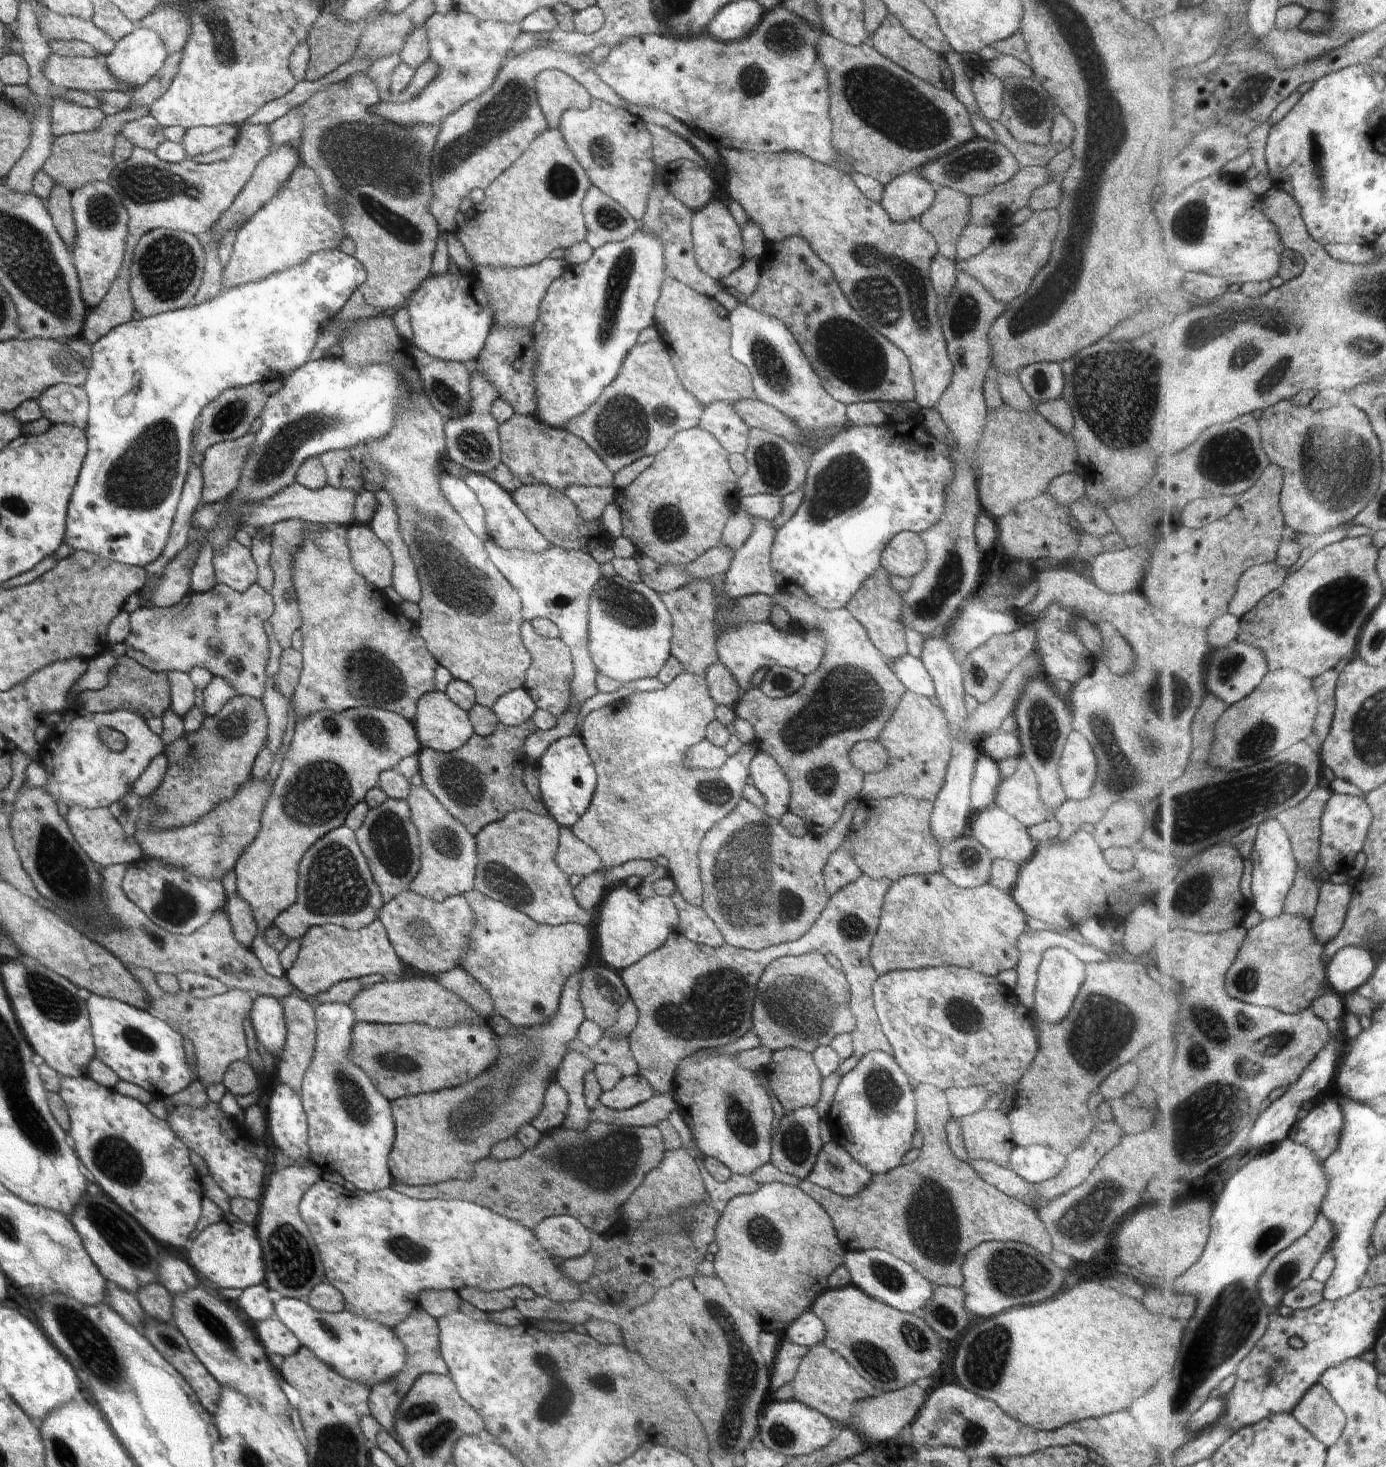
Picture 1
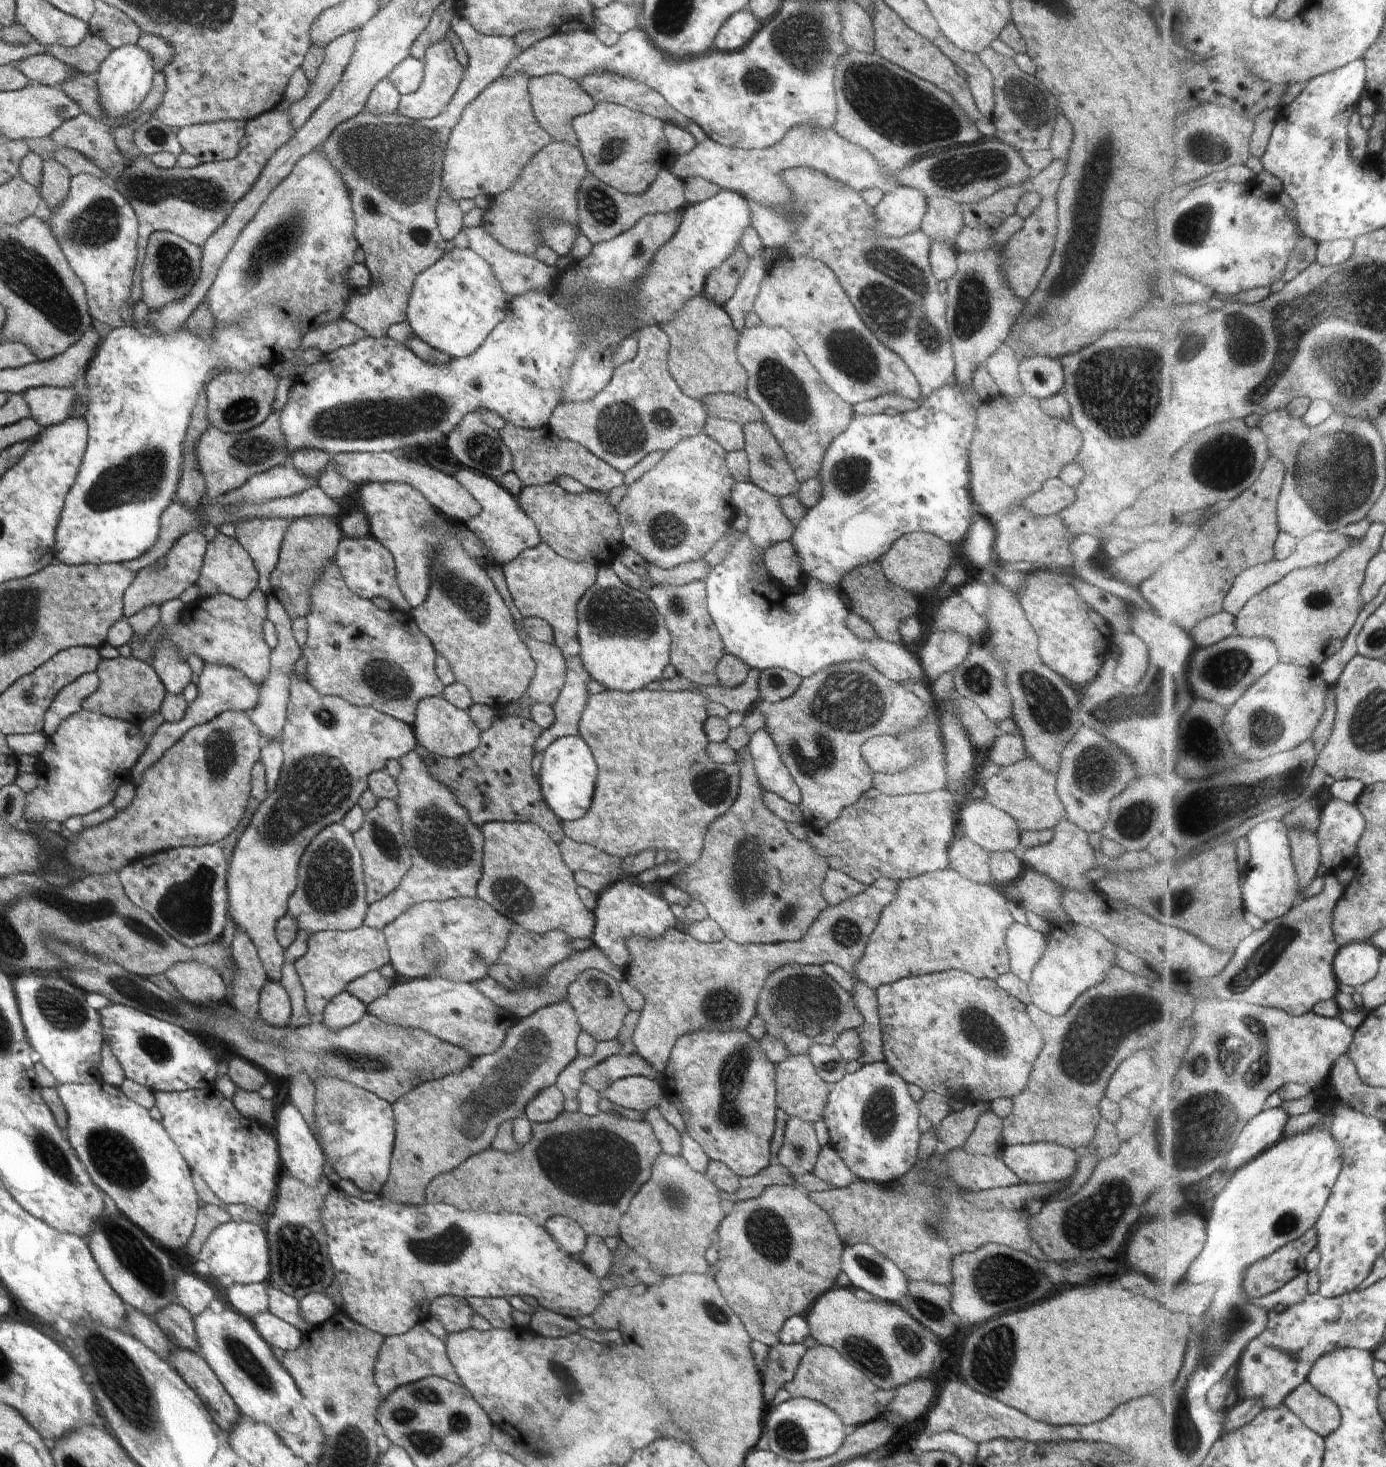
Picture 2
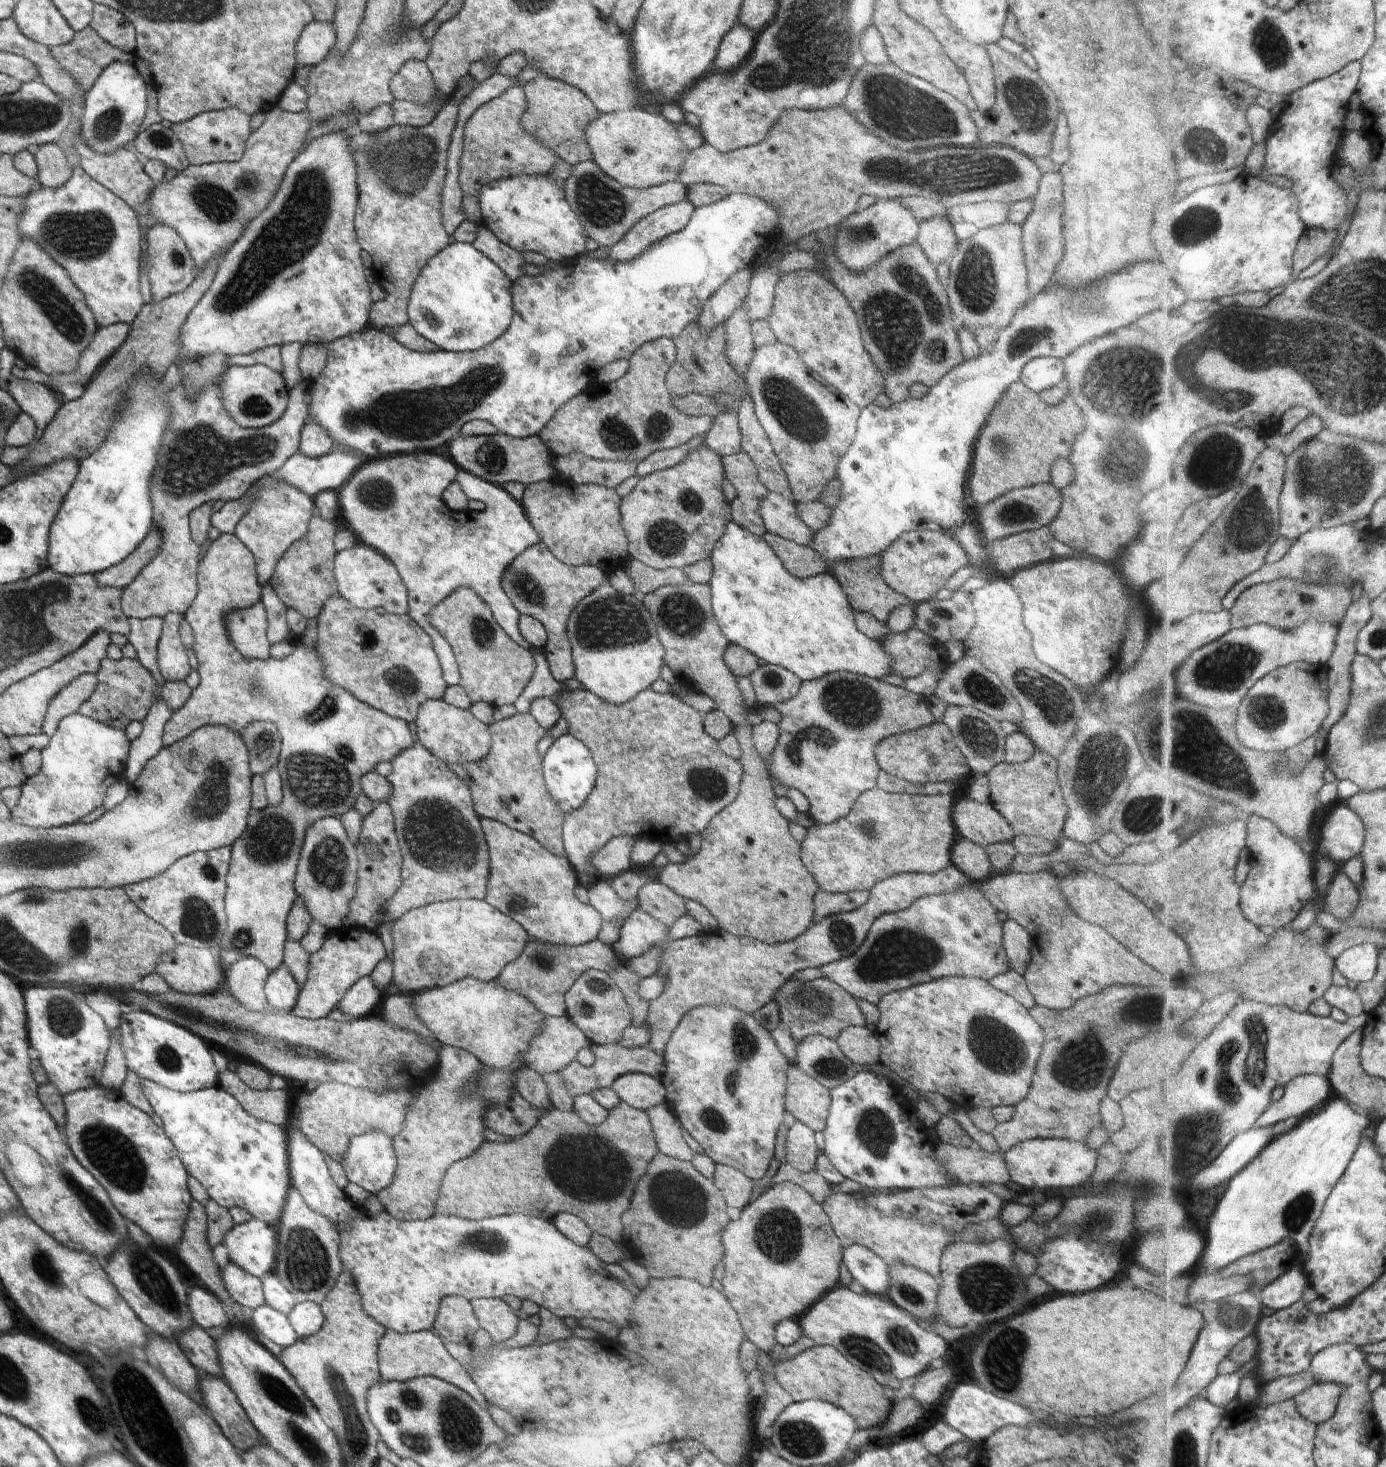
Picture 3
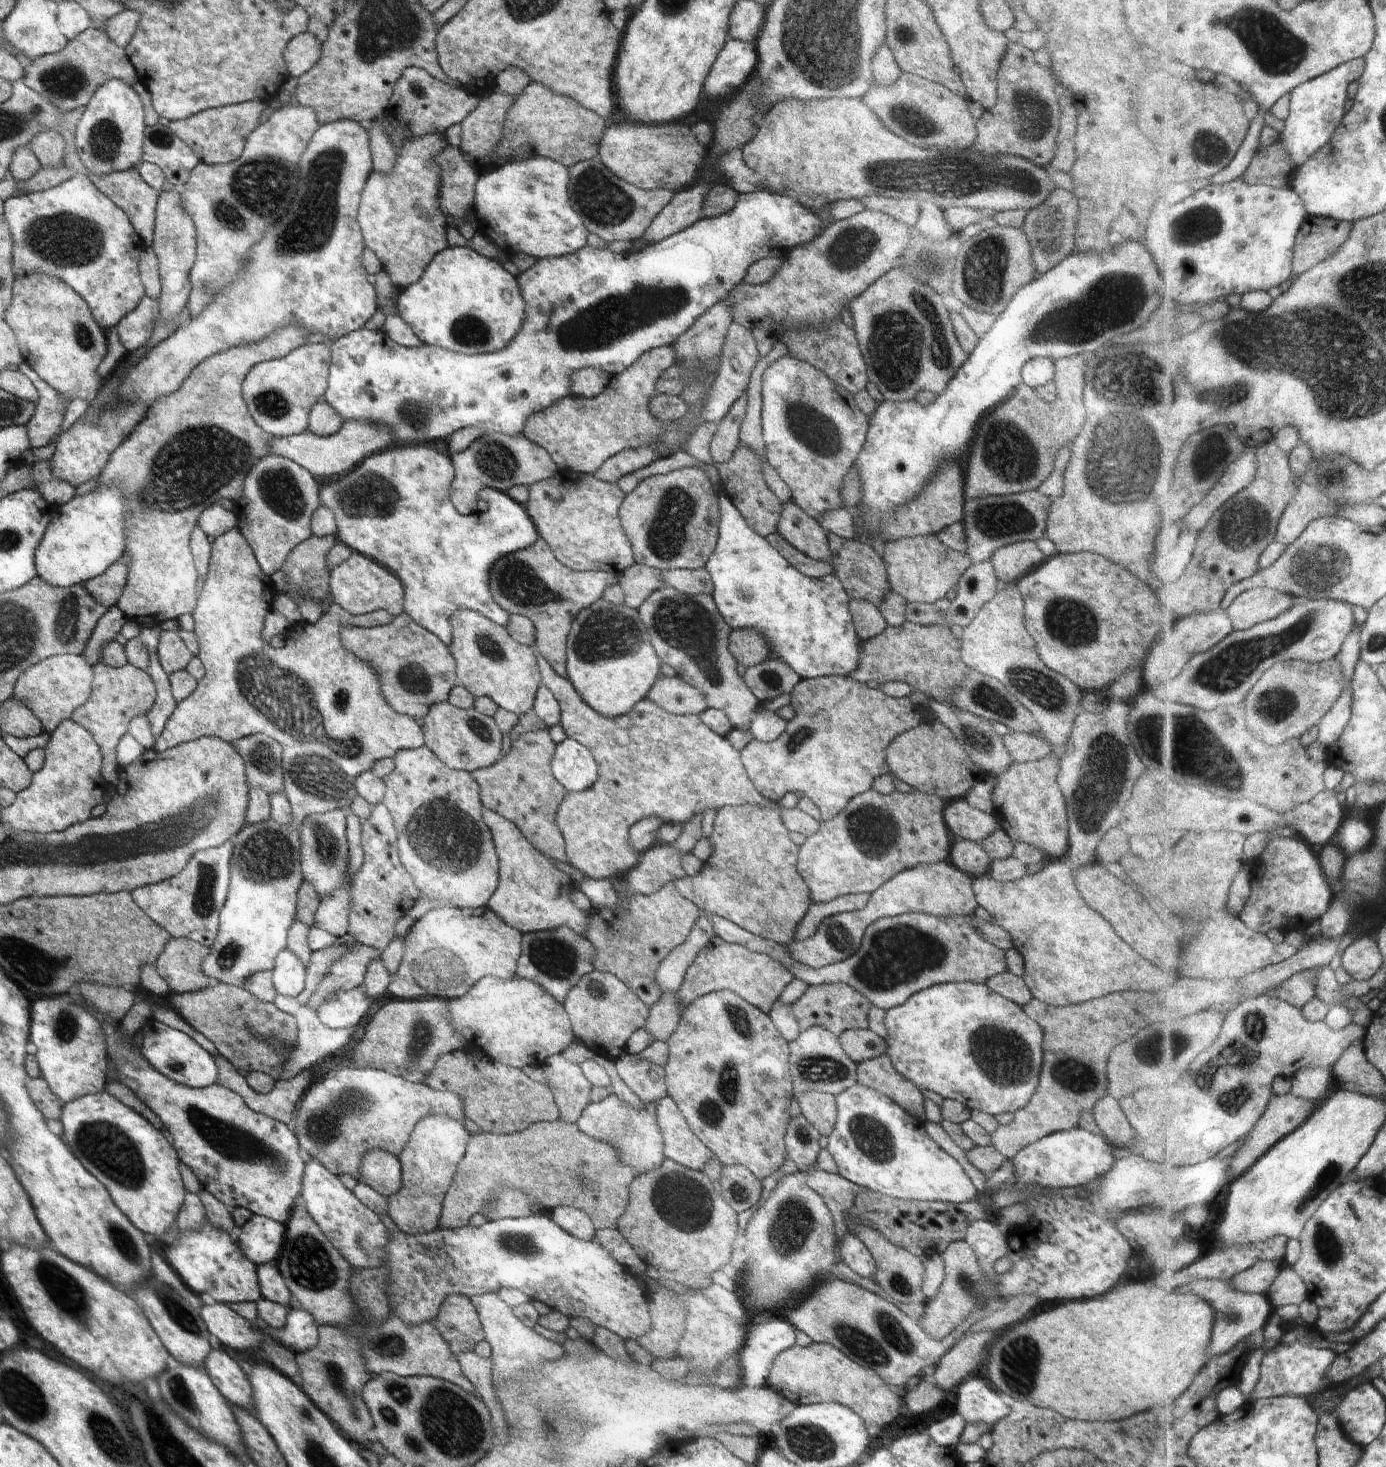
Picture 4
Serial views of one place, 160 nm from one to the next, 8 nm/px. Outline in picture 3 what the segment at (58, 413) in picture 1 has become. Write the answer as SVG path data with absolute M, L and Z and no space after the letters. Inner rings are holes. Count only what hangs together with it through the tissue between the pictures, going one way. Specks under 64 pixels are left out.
M14 375L9 376L6 388L23 412L34 418L39 437L61 406L55 394L43 384L33 383Z

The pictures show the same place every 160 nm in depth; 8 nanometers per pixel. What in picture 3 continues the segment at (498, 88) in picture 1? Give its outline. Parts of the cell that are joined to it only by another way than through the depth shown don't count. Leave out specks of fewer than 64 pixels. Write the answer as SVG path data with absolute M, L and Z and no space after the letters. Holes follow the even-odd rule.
M510 87L480 106L465 122L458 175L464 195L478 196L481 188L492 181L552 172L558 160L556 154L521 127L521 118L526 109L527 100L522 87Z

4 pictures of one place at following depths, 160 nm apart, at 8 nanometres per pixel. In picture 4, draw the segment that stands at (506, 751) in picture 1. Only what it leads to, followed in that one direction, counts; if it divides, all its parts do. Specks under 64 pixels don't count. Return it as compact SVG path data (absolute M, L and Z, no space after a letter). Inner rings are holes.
M529 731L511 744L504 760L471 772L480 785L479 797L487 809L513 822L541 853L566 861L565 842L556 826L556 813L567 790L554 778L550 763L556 748L548 731Z

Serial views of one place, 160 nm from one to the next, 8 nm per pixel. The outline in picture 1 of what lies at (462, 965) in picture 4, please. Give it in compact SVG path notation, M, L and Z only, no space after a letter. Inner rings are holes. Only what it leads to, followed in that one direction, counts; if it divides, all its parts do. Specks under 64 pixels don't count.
M406 890L384 903L378 919L384 924L398 958L409 968L431 976L458 967L468 950L468 934L474 928L474 914L462 895L448 896L444 902L436 902L412 890Z

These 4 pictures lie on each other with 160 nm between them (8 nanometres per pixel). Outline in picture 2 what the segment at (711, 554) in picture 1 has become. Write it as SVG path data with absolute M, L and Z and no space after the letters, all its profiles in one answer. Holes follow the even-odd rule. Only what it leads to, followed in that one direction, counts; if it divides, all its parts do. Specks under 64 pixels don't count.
M706 560L688 562L672 569L662 569L649 564L648 576L654 585L685 586L693 581L706 581L714 566Z

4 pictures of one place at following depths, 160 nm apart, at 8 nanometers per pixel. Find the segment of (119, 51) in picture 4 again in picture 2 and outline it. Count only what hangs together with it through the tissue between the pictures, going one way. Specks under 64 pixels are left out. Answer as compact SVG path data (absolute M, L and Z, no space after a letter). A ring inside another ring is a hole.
M90 34L76 48L49 45L46 52L53 58L58 58L60 62L88 75L98 71L100 64L110 55L111 49L104 40Z

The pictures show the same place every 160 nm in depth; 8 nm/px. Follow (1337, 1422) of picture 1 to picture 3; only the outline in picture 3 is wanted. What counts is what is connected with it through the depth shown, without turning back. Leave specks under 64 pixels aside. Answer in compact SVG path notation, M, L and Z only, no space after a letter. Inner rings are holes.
M1320 1383L1305 1390L1294 1400L1301 1413L1320 1426L1336 1416L1343 1392L1344 1387L1338 1383Z

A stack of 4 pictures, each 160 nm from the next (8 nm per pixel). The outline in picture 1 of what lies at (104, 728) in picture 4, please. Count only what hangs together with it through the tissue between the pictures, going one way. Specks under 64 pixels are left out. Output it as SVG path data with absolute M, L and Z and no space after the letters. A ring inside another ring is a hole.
M125 656L118 657L116 666L110 672L108 686L98 691L85 691L77 695L79 705L92 713L113 712L114 710L128 710L138 714L141 718L162 718L171 709L171 689L166 673L152 672Z

